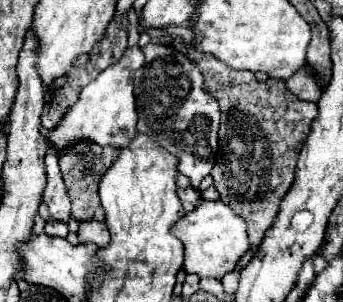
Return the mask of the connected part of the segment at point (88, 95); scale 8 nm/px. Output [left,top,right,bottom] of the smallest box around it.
[50,46,144,148]

